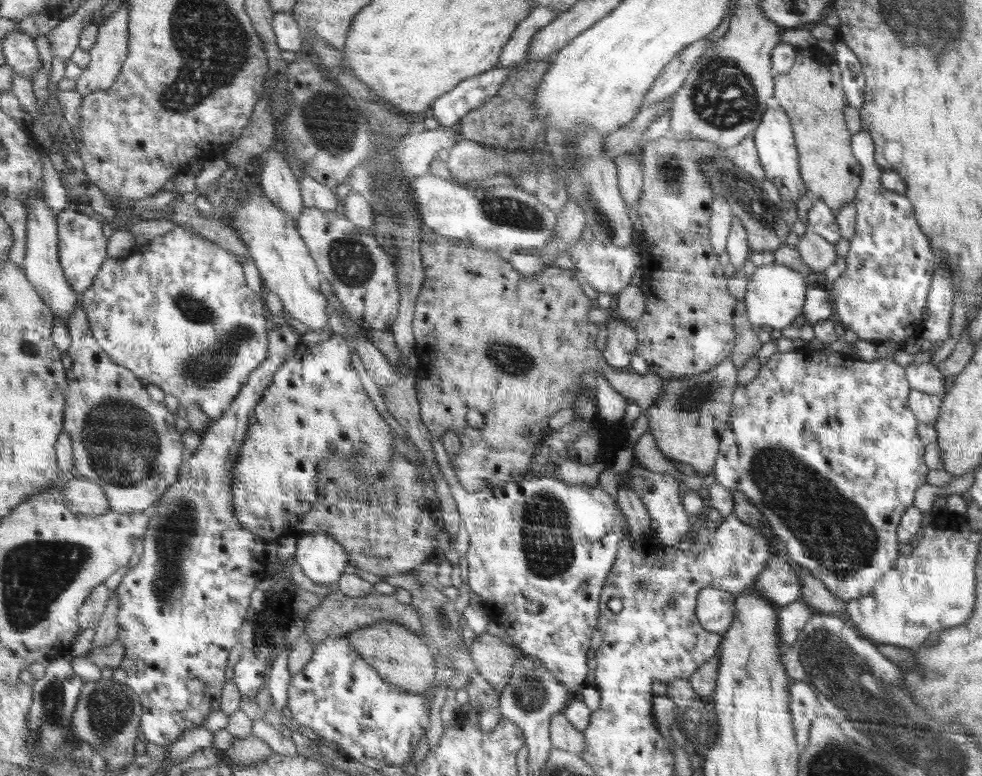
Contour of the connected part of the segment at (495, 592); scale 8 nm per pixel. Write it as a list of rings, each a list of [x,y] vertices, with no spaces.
[[[431,438],[431,442],[439,470],[455,496],[463,524],[469,532],[467,562],[471,590],[481,598],[491,622],[507,630],[515,648],[519,648],[523,656],[547,666],[555,680],[579,696],[587,676],[587,660],[583,652],[589,648],[589,636],[597,620],[597,596],[601,594],[607,572],[615,560],[617,542],[623,540],[621,528],[625,530],[625,512],[621,512],[621,506],[615,504],[599,484],[595,484],[595,488],[567,486],[563,480],[543,474],[533,474],[521,482],[505,482],[491,490],[469,492],[455,476],[443,442],[439,438]]]

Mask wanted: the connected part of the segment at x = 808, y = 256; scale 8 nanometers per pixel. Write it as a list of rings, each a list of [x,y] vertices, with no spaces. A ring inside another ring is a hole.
[[[807,230],[797,240],[795,250],[799,252],[801,262],[811,270],[811,274],[817,274],[817,272],[823,272],[829,264],[835,264],[837,250],[833,250],[833,246],[835,244],[825,242],[825,238],[821,238],[819,234],[813,234]]]

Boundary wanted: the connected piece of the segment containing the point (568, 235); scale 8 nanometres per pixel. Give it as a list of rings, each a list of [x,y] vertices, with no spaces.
[[[569,198],[557,214],[559,214],[557,216],[557,232],[559,232],[561,240],[555,246],[549,246],[547,250],[543,250],[539,254],[537,252],[535,254],[511,254],[507,258],[507,262],[515,270],[519,270],[521,274],[537,274],[541,270],[547,270],[549,268],[547,262],[557,258],[557,254],[561,252],[563,246],[573,244],[581,236],[581,230],[585,228],[585,214],[575,198]]]

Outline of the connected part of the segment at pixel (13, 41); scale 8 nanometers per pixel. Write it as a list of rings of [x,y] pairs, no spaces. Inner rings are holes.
[[[15,30],[13,34],[5,36],[1,42],[3,42],[3,50],[9,66],[13,66],[15,72],[21,72],[31,78],[33,72],[41,66],[35,40],[29,34]]]

